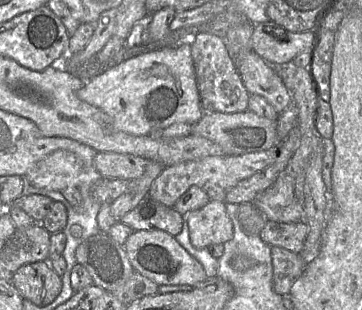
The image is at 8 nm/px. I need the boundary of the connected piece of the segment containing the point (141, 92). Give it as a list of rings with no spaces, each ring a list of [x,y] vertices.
[[[191,40],[127,59],[85,81],[77,95],[103,111],[113,129],[135,136],[156,134],[178,122],[194,125],[205,113],[196,81]]]

